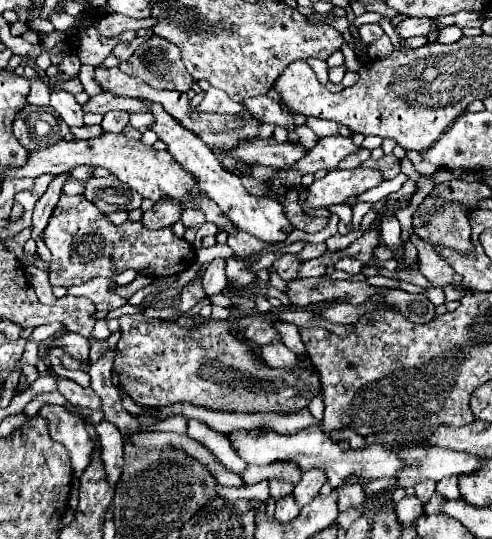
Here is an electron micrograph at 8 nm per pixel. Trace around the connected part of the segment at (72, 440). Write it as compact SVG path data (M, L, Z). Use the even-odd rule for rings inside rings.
M43 405L39 409L39 415L47 419L47 427L51 433L51 439L63 443L71 455L73 473L79 477L85 467L89 465L93 443L89 439L89 433L85 431L85 421L81 417L75 417L71 411L59 405Z

